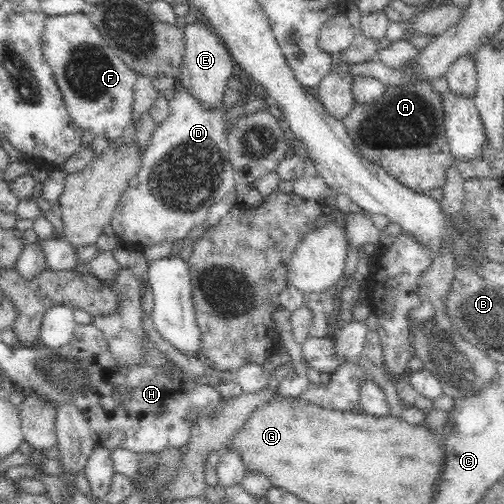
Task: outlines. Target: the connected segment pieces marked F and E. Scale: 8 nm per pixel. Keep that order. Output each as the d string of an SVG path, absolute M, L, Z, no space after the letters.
M85 12L47 16L42 34L42 52L46 64L52 69L52 75L73 124L78 125L82 131L89 130L94 137L106 137L109 143L120 139L124 128L130 126L132 121L133 93L139 74L117 55L115 49L104 42L89 16L86 16Z
M202 18L182 28L185 54L181 66L183 87L207 110L220 111L222 98L227 90L227 81L232 77L233 60L222 39L218 37Z

